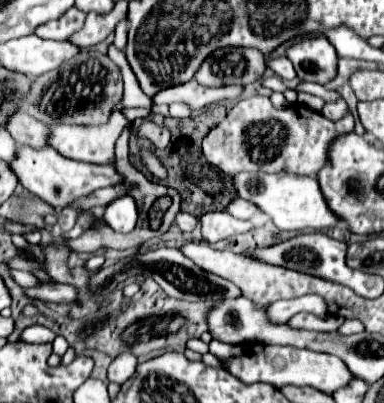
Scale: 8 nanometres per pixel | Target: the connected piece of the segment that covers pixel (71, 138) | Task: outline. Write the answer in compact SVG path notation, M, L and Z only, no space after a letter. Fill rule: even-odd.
M119 111L111 115L107 125L87 127L87 125L49 125L49 145L57 149L63 157L97 163L97 165L113 165L113 147L121 131L129 125L127 119Z

